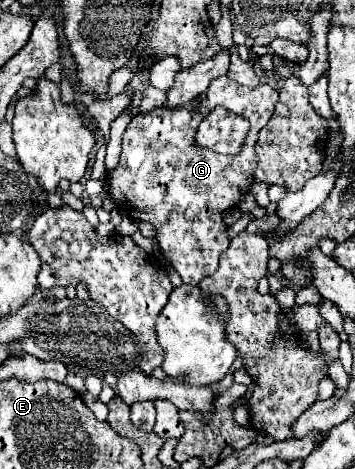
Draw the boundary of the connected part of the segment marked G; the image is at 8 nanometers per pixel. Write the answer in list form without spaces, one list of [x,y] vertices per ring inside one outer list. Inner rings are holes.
[[[219,76],[211,80],[205,98],[197,98],[195,104],[173,110],[155,108],[151,112],[139,112],[125,128],[119,164],[105,178],[109,194],[125,216],[155,226],[163,256],[179,272],[185,284],[197,286],[201,278],[211,276],[217,270],[219,256],[231,242],[223,212],[237,206],[241,196],[247,194],[253,184],[253,168],[257,164],[253,146],[257,132],[269,122],[275,104],[277,90],[269,84],[247,88],[227,76]],[[215,106],[239,112],[239,116],[245,116],[251,124],[239,156],[217,154],[195,142],[201,118]]]

